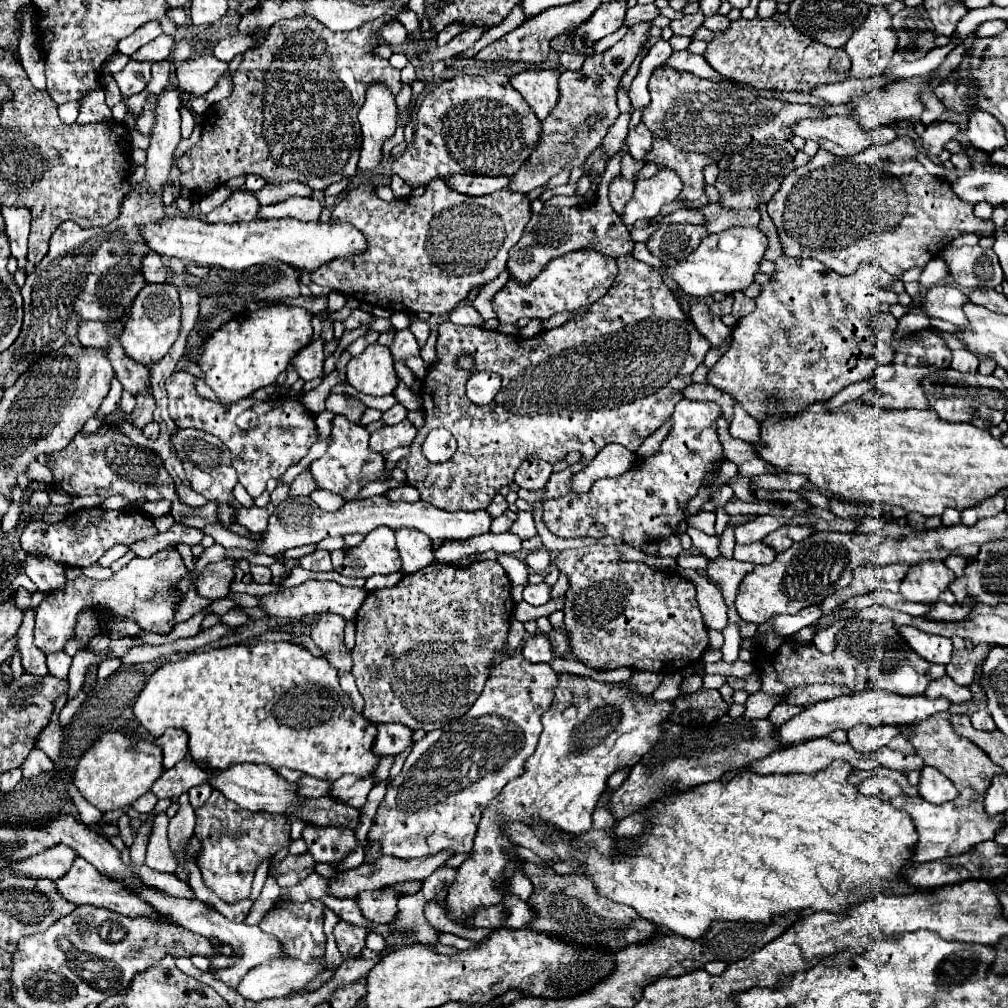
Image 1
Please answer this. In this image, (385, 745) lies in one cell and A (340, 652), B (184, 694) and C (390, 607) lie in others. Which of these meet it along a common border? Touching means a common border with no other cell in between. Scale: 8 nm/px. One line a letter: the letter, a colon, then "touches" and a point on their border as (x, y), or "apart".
A: apart
B: touches (373, 743)
C: touches (397, 722)

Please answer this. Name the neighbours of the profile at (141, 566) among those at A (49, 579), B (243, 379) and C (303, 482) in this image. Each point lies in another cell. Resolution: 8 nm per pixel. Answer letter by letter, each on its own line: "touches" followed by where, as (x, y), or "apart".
A: touches (59, 589)
B: apart
C: apart

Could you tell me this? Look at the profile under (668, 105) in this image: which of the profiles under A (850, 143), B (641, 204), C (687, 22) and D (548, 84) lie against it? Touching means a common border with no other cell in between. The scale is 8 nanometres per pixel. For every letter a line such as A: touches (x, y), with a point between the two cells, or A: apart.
A: touches (803, 119)
B: touches (679, 178)
C: apart
D: apart

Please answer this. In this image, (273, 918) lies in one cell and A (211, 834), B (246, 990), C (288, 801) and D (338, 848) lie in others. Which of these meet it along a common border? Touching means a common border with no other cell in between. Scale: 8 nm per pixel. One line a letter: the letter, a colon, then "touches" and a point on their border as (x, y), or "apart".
A: apart
B: touches (300, 960)
C: apart
D: apart

